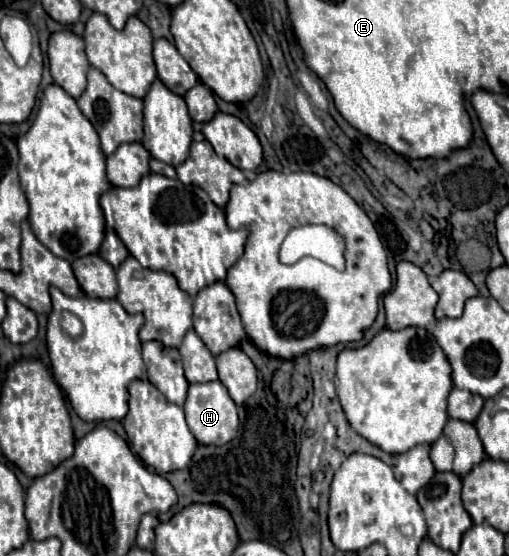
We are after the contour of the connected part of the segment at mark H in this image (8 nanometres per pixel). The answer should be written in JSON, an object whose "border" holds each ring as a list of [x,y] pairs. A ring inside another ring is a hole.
{"border":[[[219,380],[209,384],[191,384],[183,408],[185,408],[185,420],[189,424],[189,430],[193,432],[199,444],[223,446],[237,436],[237,428],[239,428],[237,406],[233,404],[227,388]]]}

